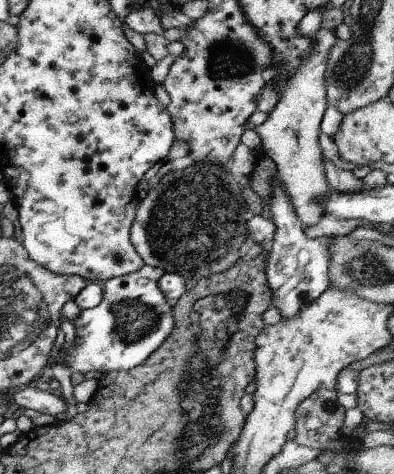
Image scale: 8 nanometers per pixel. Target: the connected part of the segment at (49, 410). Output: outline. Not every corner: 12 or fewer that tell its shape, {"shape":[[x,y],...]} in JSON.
{"shape":[[34,386],[7,394],[11,403],[56,416],[65,402]]}

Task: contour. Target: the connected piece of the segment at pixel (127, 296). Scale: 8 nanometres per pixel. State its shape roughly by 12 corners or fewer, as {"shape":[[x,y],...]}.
{"shape":[[145,263],[102,283],[56,364],[124,374],[173,330]]}

